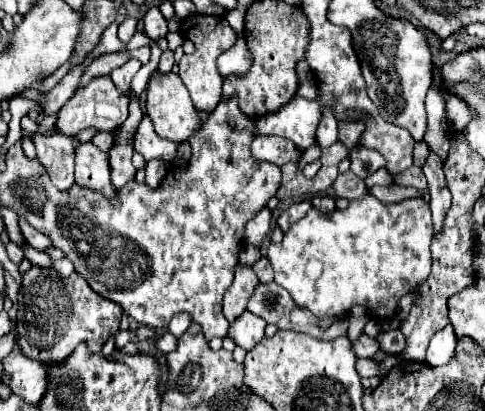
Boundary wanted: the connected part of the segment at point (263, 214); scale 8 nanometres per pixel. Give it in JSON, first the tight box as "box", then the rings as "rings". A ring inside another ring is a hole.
{"box":[244,209,270,245],"rings":[[[262,209],[260,213],[256,213],[248,223],[246,223],[246,229],[244,229],[244,241],[250,243],[250,245],[260,245],[262,239],[270,233],[270,209]]]}

